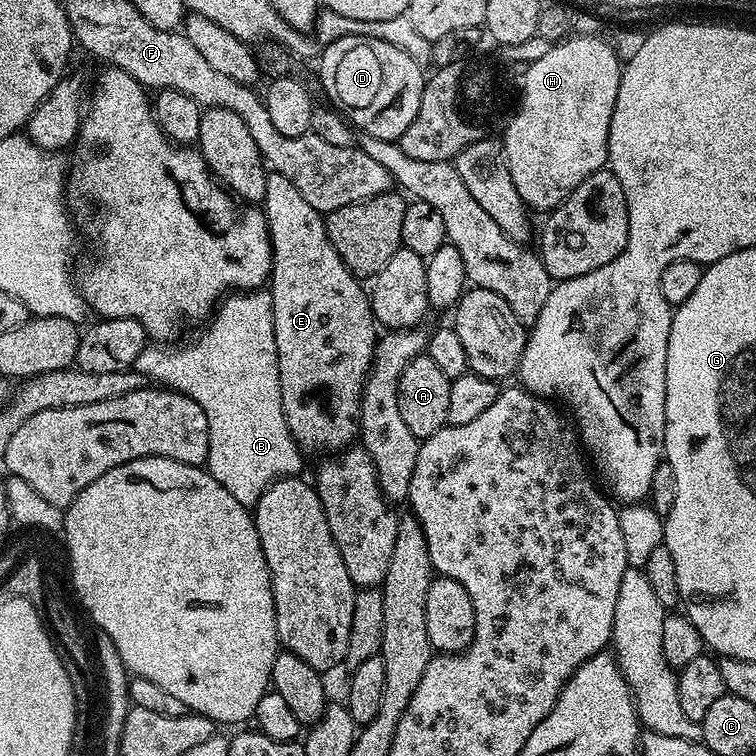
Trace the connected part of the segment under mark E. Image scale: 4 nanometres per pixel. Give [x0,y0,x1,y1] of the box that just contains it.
[262,171,378,454]

